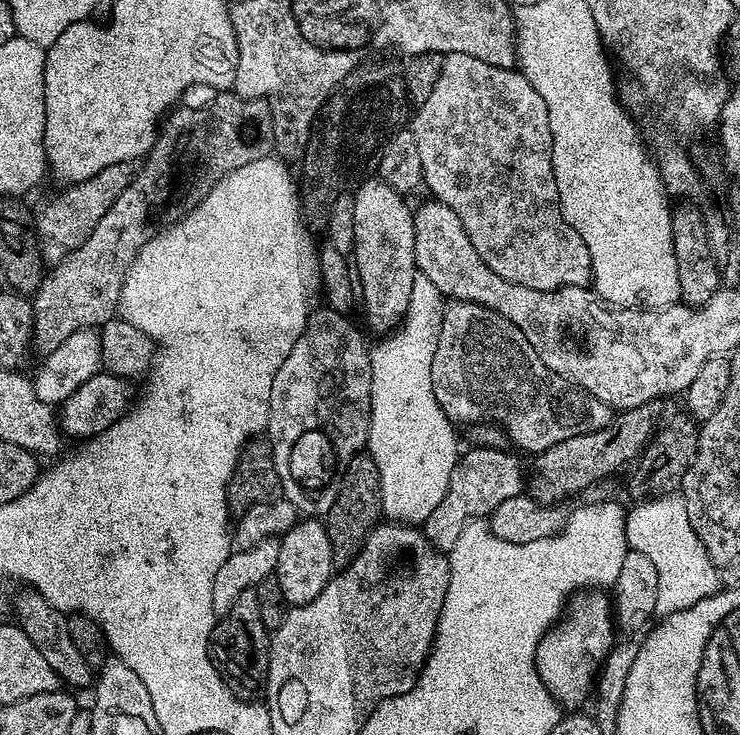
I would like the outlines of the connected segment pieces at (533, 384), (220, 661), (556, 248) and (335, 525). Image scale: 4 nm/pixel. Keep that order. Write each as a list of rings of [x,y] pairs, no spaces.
[[[449,299],[444,305],[438,351],[434,354],[434,366],[430,366],[430,382],[434,386],[434,398],[453,425],[476,426],[481,422],[495,422],[504,429],[507,439],[517,444],[515,447],[521,453],[539,454],[566,438],[574,438],[574,434],[602,430],[614,415],[606,402],[551,372],[540,361],[538,354],[534,354],[534,346],[526,342],[526,334],[522,334],[514,322],[502,318],[502,314],[486,306],[465,300]]]
[[[255,588],[242,590],[234,601],[234,606],[226,615],[217,619],[208,640],[208,655],[218,674],[226,682],[232,695],[239,700],[255,701],[263,697],[268,683],[269,629],[264,627],[262,613],[258,611],[258,594]]]
[[[447,53],[443,57],[441,73],[430,98],[422,102],[415,109],[416,117],[410,123],[410,129],[414,139],[418,142],[419,156],[422,157],[422,174],[424,175],[423,187],[429,188],[431,195],[442,201],[458,218],[462,218],[462,226],[466,226],[466,234],[478,250],[482,262],[494,270],[502,278],[506,278],[512,284],[518,286],[530,286],[534,290],[546,290],[552,292],[556,288],[582,288],[592,279],[592,263],[590,254],[578,234],[578,230],[571,228],[564,220],[560,212],[560,199],[558,198],[558,186],[552,169],[552,135],[550,134],[550,118],[546,114],[546,102],[542,102],[542,94],[530,86],[530,82],[524,73],[510,68],[490,66],[490,62],[482,62],[482,58],[470,58],[470,54]]]
[[[367,454],[355,456],[350,466],[346,466],[338,498],[334,498],[334,506],[326,514],[330,546],[337,561],[347,562],[359,554],[364,539],[381,523],[383,511],[382,486],[378,466],[374,466],[374,458]]]

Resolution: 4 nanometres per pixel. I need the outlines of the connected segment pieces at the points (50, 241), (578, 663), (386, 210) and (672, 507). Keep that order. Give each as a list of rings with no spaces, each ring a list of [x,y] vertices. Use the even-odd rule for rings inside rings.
[[[115,164],[106,166],[106,170],[98,170],[94,178],[86,178],[77,184],[67,185],[61,196],[52,196],[40,208],[40,213],[34,216],[36,225],[36,241],[40,243],[40,256],[45,265],[57,264],[66,254],[78,250],[86,238],[90,238],[90,230],[102,222],[102,214],[118,202],[118,194],[130,186],[134,175],[132,164]]]
[[[588,590],[577,595],[563,619],[549,628],[538,642],[536,669],[546,690],[562,706],[580,704],[587,696],[589,699],[604,660],[613,644],[617,643],[618,625],[614,619],[613,601],[604,595],[600,590]]]
[[[379,178],[365,179],[352,196],[354,246],[350,256],[354,261],[354,276],[358,281],[359,295],[364,295],[368,324],[377,328],[380,334],[395,329],[404,319],[410,306],[414,274],[418,270],[414,258],[413,209],[410,204],[408,208],[404,200],[407,199],[401,193],[395,192],[385,180]]]
[[[673,494],[663,497],[665,520],[656,520],[656,512],[652,506],[636,502],[627,509],[626,538],[629,549],[641,551],[654,562],[658,570],[658,600],[655,615],[663,618],[678,610],[686,610],[694,606],[694,602],[702,602],[702,598],[712,596],[720,591],[722,581],[714,562],[710,562],[710,554],[706,554],[706,546],[694,534],[694,526],[690,526],[690,514],[686,514],[686,502],[683,495]]]

